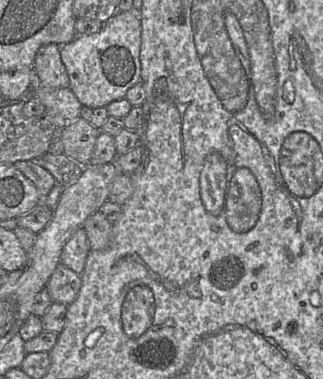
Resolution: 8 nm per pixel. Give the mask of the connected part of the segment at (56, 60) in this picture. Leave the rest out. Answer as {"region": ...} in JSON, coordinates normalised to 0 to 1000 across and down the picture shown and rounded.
{"region":[[[152,113],[127,121],[102,166],[108,216],[161,232],[211,232],[214,203],[186,150],[186,121]]]}

